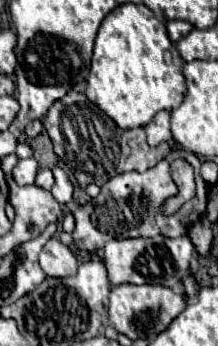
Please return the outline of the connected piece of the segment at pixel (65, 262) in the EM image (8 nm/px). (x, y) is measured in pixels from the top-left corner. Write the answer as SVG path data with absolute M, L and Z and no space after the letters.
M51 237L39 253L41 269L49 277L69 277L77 273L77 259L67 245L63 245L57 237Z

